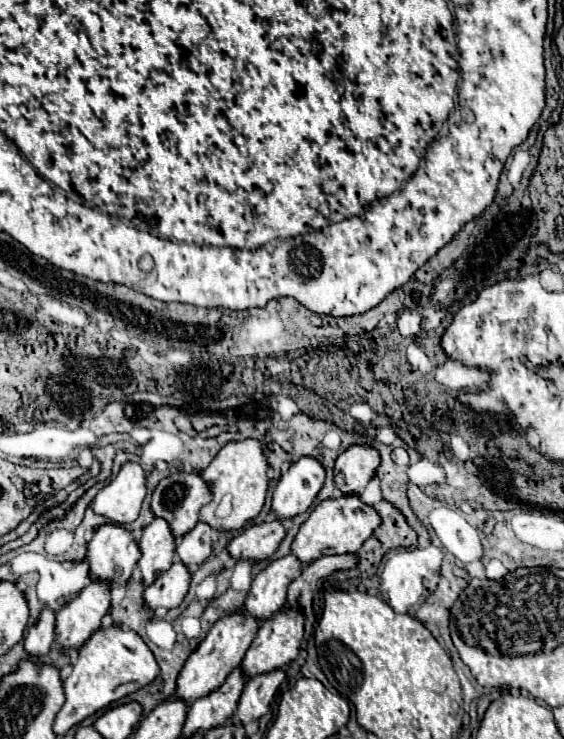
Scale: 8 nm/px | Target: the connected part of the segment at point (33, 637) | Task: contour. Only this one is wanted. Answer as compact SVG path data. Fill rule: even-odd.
M51 610L41 612L39 620L29 628L29 634L23 642L23 648L33 656L33 658L41 658L51 650L53 644L53 622L55 622L55 614Z

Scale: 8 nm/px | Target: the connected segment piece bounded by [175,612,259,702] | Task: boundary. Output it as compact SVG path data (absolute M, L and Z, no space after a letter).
M237 612L221 618L207 632L205 640L197 646L197 650L189 656L183 670L179 672L175 698L183 700L183 702L193 702L197 698L203 698L203 696L215 692L219 686L223 686L225 678L241 664L241 658L245 656L249 642L253 642L253 634L257 634L257 628L259 628L259 622L253 622L253 618L241 618L241 614L237 614Z

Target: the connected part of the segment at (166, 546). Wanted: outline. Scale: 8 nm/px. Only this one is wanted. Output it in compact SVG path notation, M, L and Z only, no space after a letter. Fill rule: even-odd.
M155 518L141 534L139 540L141 558L137 562L143 584L151 586L163 572L167 572L173 564L173 550L175 550L175 538L169 534L169 526L161 522L161 518Z

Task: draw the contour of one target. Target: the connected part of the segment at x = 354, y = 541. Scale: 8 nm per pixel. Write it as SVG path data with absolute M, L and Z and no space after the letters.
M353 494L353 498L331 498L321 502L309 516L309 520L305 524L301 524L293 544L291 544L291 554L303 564L309 566L311 562L315 562L319 556L327 556L327 554L353 554L361 548L361 544L369 538L369 534L373 534L373 530L377 528L377 522L381 522L379 514L363 504L359 500L359 496Z

